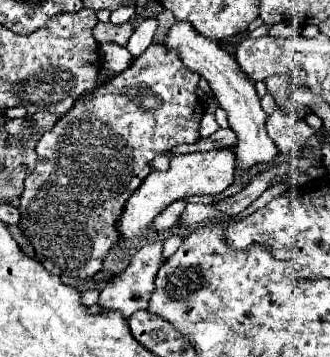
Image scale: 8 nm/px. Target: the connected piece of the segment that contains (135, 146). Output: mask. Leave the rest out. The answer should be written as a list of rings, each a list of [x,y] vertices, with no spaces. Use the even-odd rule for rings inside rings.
[[[149,45],[147,51],[133,61],[133,65],[115,75],[91,95],[75,103],[71,111],[57,121],[37,143],[35,171],[25,179],[25,189],[19,197],[21,231],[31,241],[35,257],[57,277],[85,279],[95,275],[111,249],[119,245],[117,221],[131,193],[149,175],[153,157],[167,153],[175,145],[195,143],[199,139],[199,121],[203,117],[203,103],[197,101],[195,89],[199,83],[195,71],[187,71],[175,51],[163,45]]]

